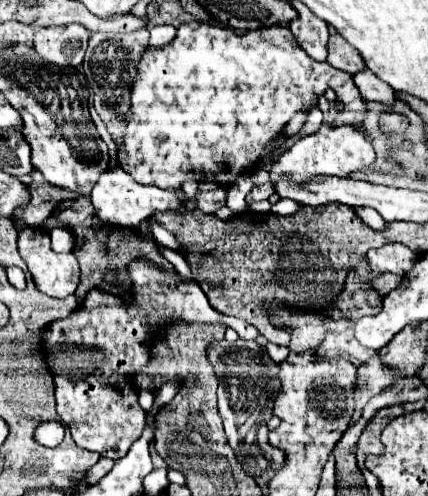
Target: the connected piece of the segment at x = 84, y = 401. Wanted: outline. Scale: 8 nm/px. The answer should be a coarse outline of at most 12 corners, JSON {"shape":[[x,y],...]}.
{"shape":[[151,259],[41,329],[57,415],[121,459],[145,429],[133,375],[171,321],[259,331]]}

